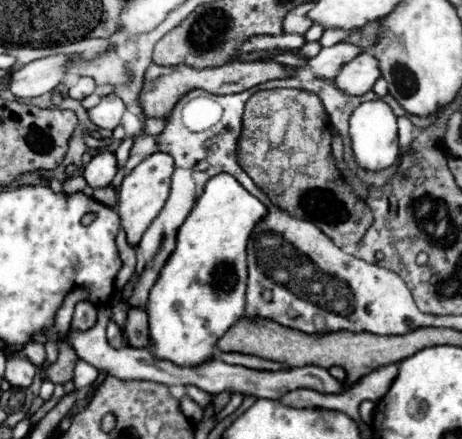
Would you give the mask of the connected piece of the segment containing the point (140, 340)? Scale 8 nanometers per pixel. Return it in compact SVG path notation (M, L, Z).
M130 309L128 321L126 321L126 335L130 339L132 347L148 347L148 315L142 309Z

